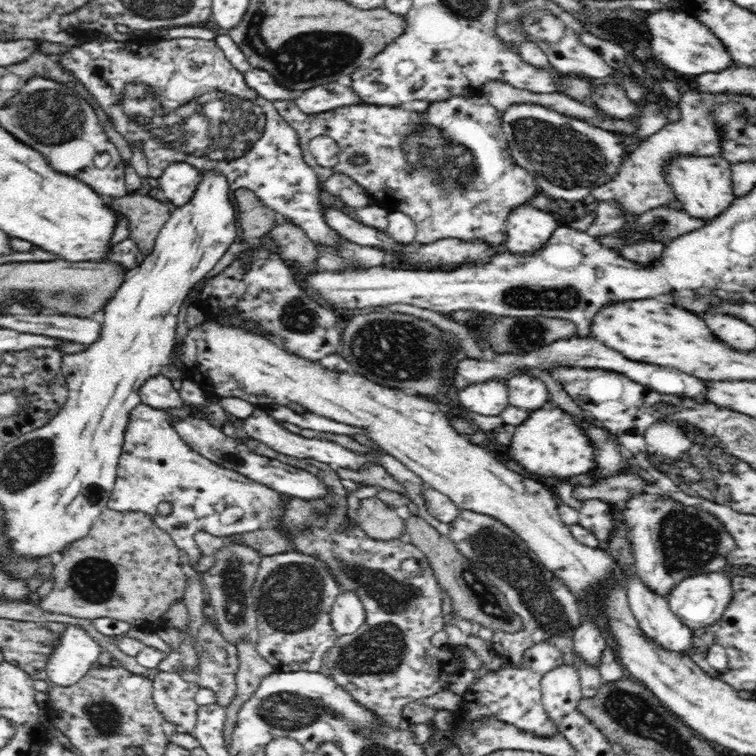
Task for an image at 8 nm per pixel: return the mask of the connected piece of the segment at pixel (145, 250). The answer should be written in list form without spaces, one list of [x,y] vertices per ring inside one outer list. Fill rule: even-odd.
[[[129,194],[124,198],[112,198],[110,200],[112,210],[118,214],[119,218],[128,219],[128,230],[130,230],[129,238],[134,241],[138,251],[146,256],[154,250],[154,242],[158,238],[158,231],[162,225],[170,218],[170,204],[162,203],[157,198],[149,197],[148,195]]]

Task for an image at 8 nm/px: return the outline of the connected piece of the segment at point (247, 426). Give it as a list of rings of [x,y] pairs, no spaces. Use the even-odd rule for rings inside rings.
[[[255,408],[252,416],[238,420],[238,422],[240,424],[240,428],[244,428],[244,432],[246,432],[246,436],[248,438],[253,438],[258,442],[262,442],[262,444],[265,444],[268,448],[288,457],[313,459],[317,462],[330,465],[334,470],[337,468],[362,470],[362,468],[364,468],[364,464],[367,462],[364,455],[358,456],[358,454],[355,454],[348,448],[340,446],[330,440],[322,440],[316,437],[305,438],[299,434],[288,431],[286,428],[282,427],[282,425],[279,425],[263,408]]]

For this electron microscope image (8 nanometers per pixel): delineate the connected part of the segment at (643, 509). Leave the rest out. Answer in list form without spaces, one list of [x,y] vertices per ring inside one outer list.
[[[652,490],[632,496],[622,504],[628,541],[634,555],[634,571],[646,587],[667,597],[681,580],[689,576],[722,571],[736,541],[718,517],[692,505],[684,505]]]

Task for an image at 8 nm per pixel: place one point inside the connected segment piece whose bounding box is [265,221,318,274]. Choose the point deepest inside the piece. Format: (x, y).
(292, 242)

